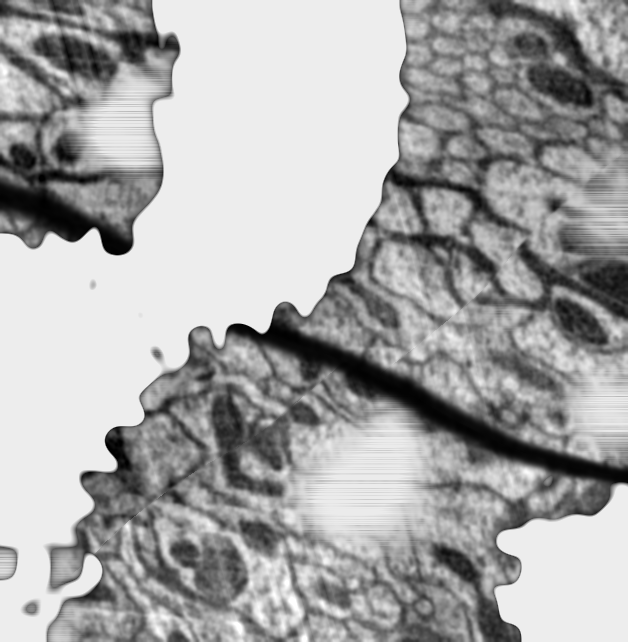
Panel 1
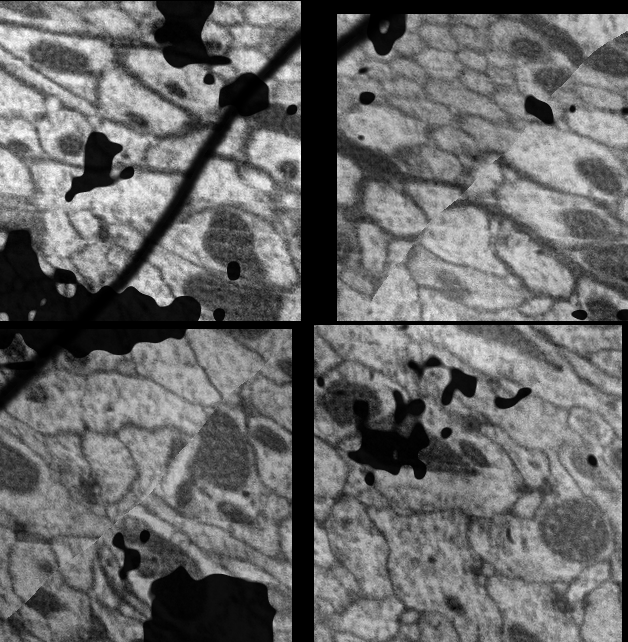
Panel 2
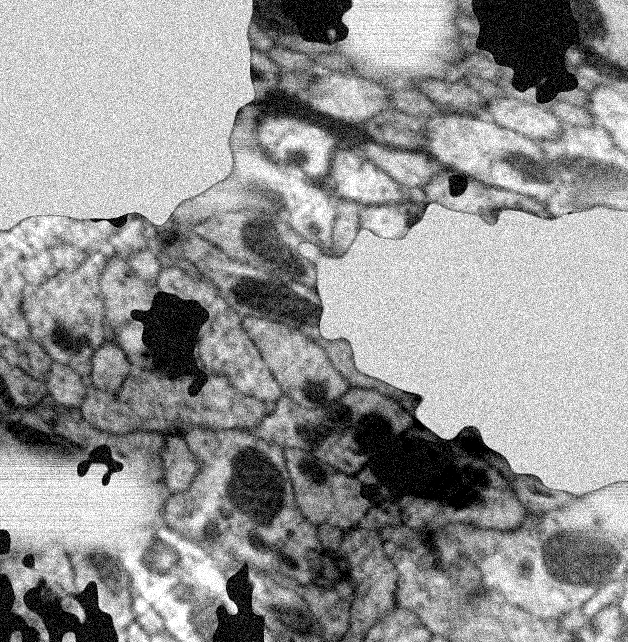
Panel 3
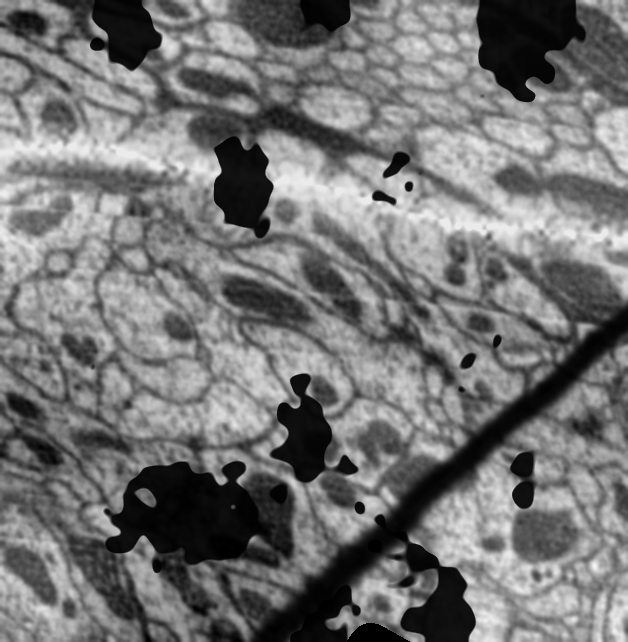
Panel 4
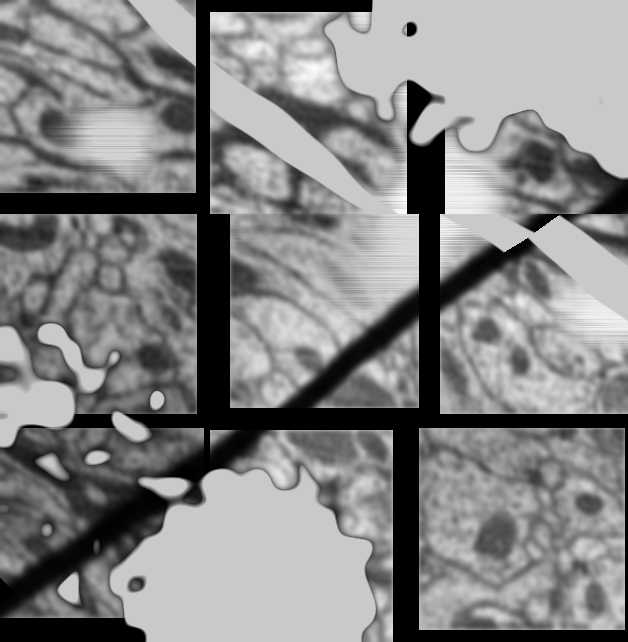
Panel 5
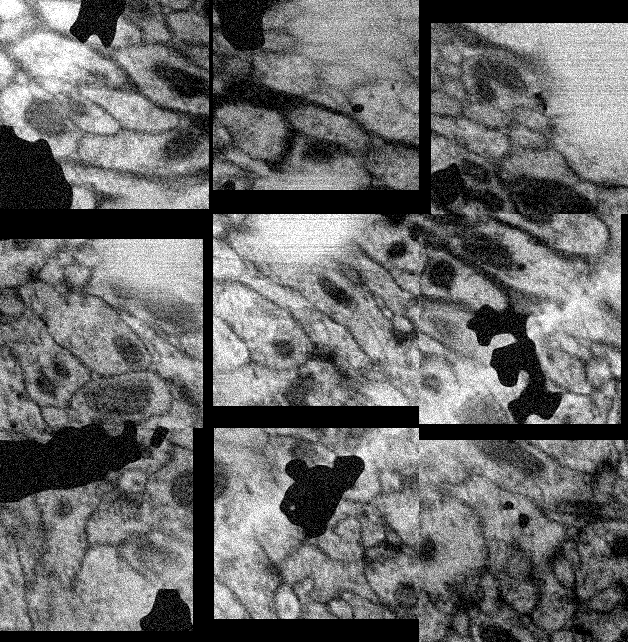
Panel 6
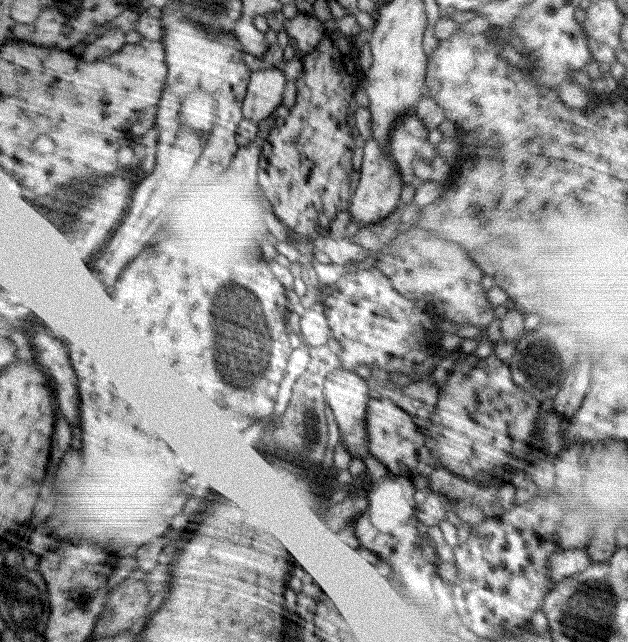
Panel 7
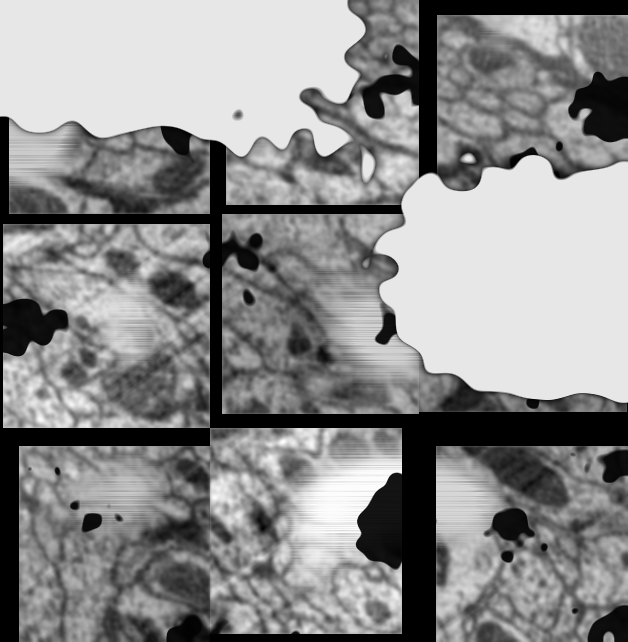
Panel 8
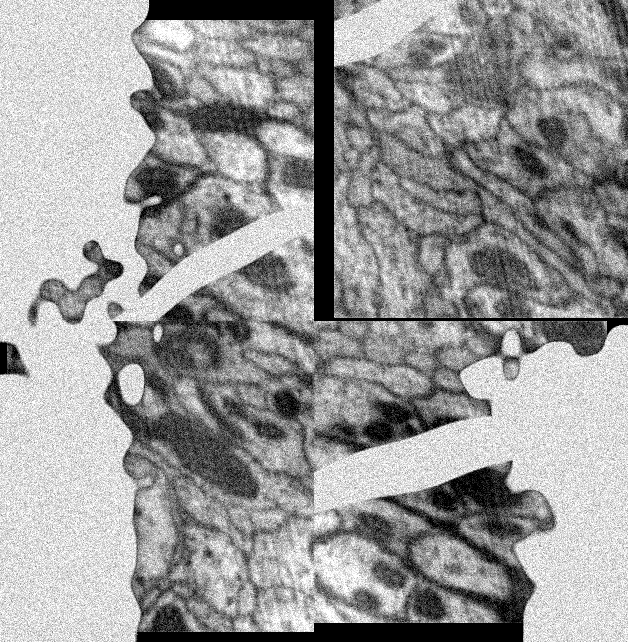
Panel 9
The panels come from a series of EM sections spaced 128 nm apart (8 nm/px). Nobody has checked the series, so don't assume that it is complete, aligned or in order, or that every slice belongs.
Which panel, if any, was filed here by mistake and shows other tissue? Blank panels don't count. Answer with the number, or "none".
7

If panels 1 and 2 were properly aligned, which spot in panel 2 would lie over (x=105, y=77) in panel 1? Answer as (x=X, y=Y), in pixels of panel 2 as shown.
(x=115, y=83)

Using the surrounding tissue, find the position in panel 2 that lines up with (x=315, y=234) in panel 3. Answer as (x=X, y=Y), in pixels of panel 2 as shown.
(x=293, y=250)

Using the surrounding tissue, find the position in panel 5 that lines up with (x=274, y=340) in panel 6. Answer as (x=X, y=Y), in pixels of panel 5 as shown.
(x=300, y=348)

